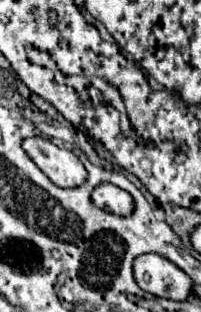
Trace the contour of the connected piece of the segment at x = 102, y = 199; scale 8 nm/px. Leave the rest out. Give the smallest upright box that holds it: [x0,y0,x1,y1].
[92,184,134,216]

